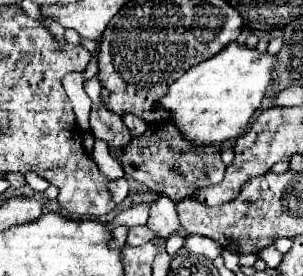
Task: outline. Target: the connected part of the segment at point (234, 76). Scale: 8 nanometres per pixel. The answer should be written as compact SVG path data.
M230 42L218 56L192 66L166 92L162 106L170 110L170 120L180 132L196 144L218 144L238 138L246 132L254 112L260 108L266 88L272 80L276 56L260 52L240 42Z

